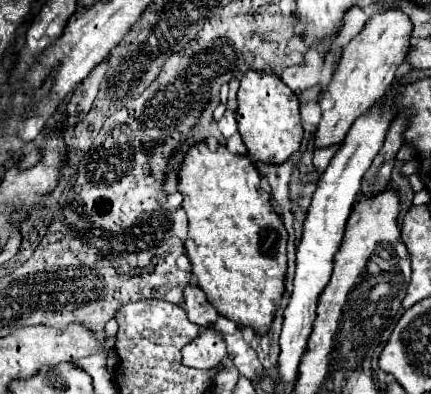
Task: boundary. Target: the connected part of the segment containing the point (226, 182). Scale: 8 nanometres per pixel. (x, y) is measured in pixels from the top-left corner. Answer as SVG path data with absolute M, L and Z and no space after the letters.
M195 144L189 148L187 158L181 164L179 190L183 194L183 208L189 218L189 236L185 240L185 252L191 258L193 276L199 288L209 298L209 304L219 316L233 320L239 328L249 326L255 334L265 334L271 328L273 316L281 306L287 274L287 230L279 216L273 212L271 194L259 188L261 176L255 164L247 156L231 154L225 146L211 152L207 144Z

